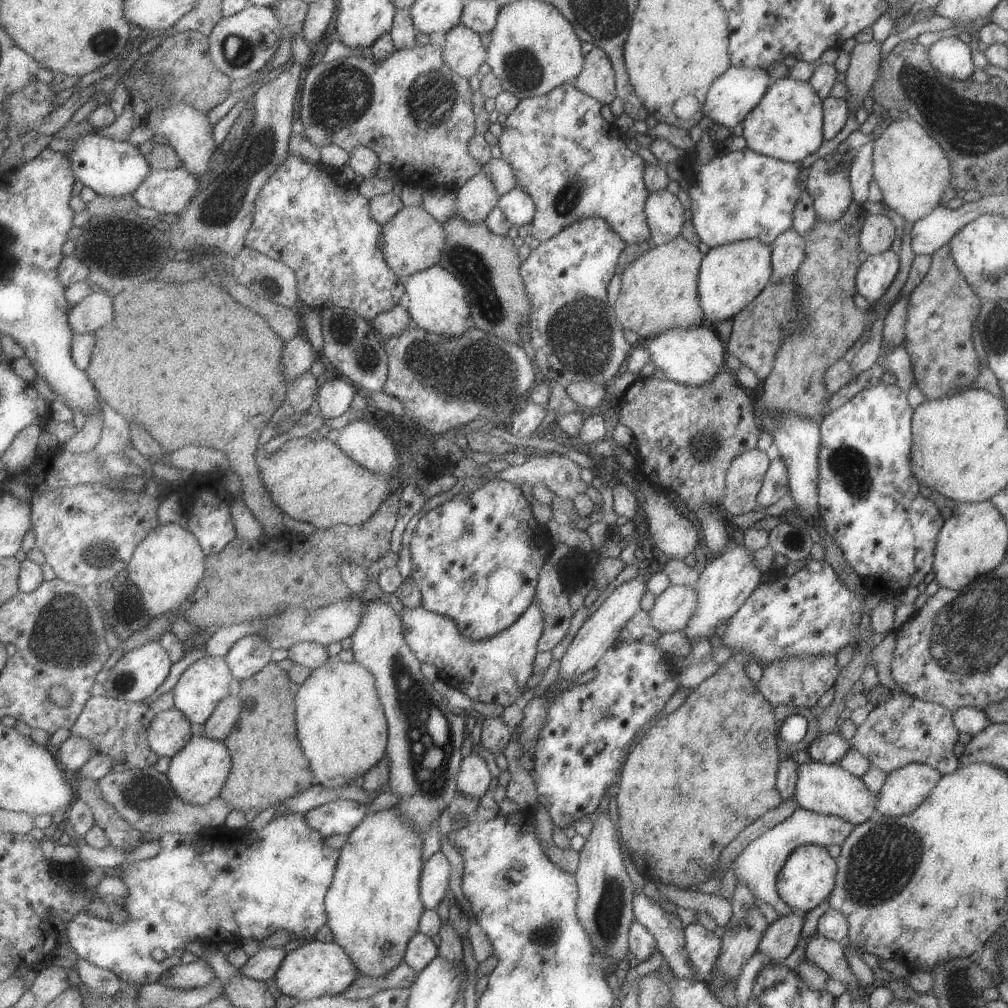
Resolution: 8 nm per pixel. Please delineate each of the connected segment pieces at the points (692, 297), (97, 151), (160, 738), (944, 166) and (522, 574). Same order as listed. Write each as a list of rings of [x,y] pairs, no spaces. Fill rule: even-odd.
[[[682,235],[676,240],[651,249],[636,258],[621,276],[621,291],[615,312],[622,328],[636,332],[640,340],[656,338],[674,328],[690,329],[704,324],[704,313],[698,300],[698,279],[704,255]]]
[[[88,122],[86,127],[87,134],[74,140],[76,150],[70,153],[78,179],[85,187],[92,187],[104,196],[118,198],[136,194],[154,170],[147,155],[142,154],[142,150],[132,141],[120,142],[104,136],[101,130],[94,129]]]
[[[177,706],[158,714],[150,729],[150,746],[172,759],[192,742],[195,725]]]
[[[891,116],[890,125],[874,142],[873,179],[880,187],[883,202],[908,222],[915,223],[940,206],[952,180],[952,168],[940,144],[909,116]]]
[[[494,478],[474,492],[460,492],[420,520],[411,544],[413,566],[410,576],[420,588],[421,606],[452,617],[468,638],[482,642],[506,632],[536,602],[541,574],[555,544],[549,527],[538,520],[521,485]]]

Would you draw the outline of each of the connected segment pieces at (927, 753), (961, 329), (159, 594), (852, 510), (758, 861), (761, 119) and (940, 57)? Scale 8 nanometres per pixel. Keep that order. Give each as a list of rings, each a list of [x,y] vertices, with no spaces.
[[[894,692],[887,704],[870,709],[868,717],[857,727],[850,743],[872,765],[886,773],[907,764],[924,763],[943,775],[952,774],[960,766],[954,754],[958,734],[953,713],[944,706],[916,698],[907,692]]]
[[[946,243],[932,255],[932,264],[922,283],[912,291],[907,306],[904,348],[911,358],[915,384],[924,395],[925,400],[942,400],[956,393],[970,389],[974,379],[979,375],[979,359],[974,349],[972,328],[978,320],[983,301],[972,290],[972,286],[958,270],[952,258],[952,248]]]
[[[161,524],[140,544],[127,572],[143,590],[148,614],[156,618],[190,603],[208,574],[208,553],[199,536],[181,524]]]
[[[884,383],[876,386],[864,387],[856,396],[850,398],[836,410],[825,415],[824,420],[819,425],[821,432],[820,458],[818,459],[819,478],[818,480],[818,504],[820,504],[820,515],[824,520],[824,528],[828,536],[836,542],[840,552],[844,554],[844,560],[848,566],[862,578],[864,585],[869,591],[881,592],[883,595],[897,595],[901,592],[917,587],[924,582],[924,578],[933,568],[935,559],[935,546],[940,534],[940,529],[944,526],[944,518],[940,513],[938,506],[929,498],[922,496],[920,493],[920,483],[912,474],[911,467],[911,448],[913,444],[912,432],[913,409],[908,403],[907,393],[905,393],[897,384],[887,385]]]
[[[799,806],[784,822],[776,824],[774,828],[770,828],[762,836],[753,840],[742,851],[742,854],[735,858],[732,863],[734,864],[737,880],[746,882],[746,886],[756,896],[758,904],[767,902],[775,908],[780,917],[790,916],[790,914],[793,914],[794,909],[780,898],[775,885],[775,877],[778,876],[780,868],[787,862],[790,853],[800,845],[820,845],[825,847],[828,845],[841,845],[848,838],[848,834],[852,832],[853,827],[852,822],[848,822],[847,819],[810,812]]]
[[[785,77],[776,79],[762,100],[743,120],[743,139],[758,154],[787,163],[804,160],[820,148],[823,137],[823,100],[810,82]]]
[[[943,37],[928,47],[930,62],[944,76],[964,82],[972,78],[974,63],[970,46],[957,37]]]

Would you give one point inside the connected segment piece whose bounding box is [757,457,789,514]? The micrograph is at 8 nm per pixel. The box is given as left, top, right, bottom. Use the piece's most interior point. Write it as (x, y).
(776, 482)

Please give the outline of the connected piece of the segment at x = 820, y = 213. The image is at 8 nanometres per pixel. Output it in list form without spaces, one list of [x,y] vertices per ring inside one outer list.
[[[824,158],[816,160],[810,168],[806,189],[812,196],[817,220],[828,224],[840,220],[853,201],[850,170],[838,167],[830,170]]]

